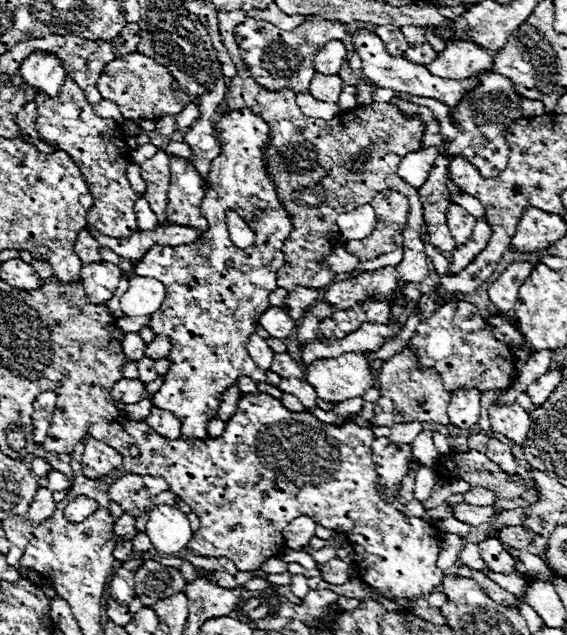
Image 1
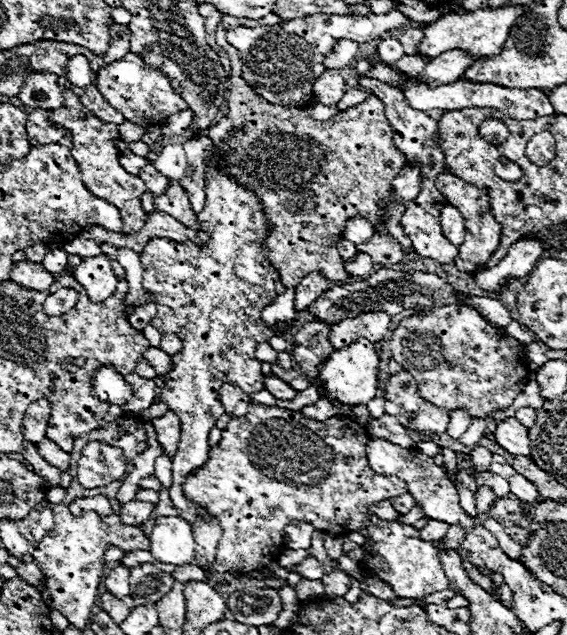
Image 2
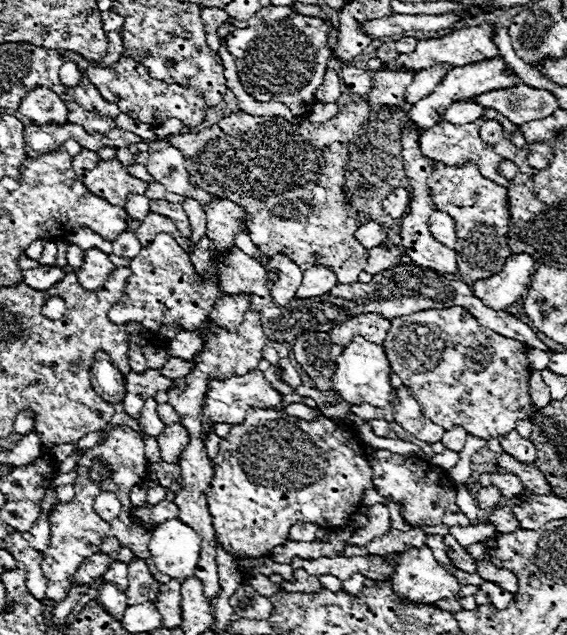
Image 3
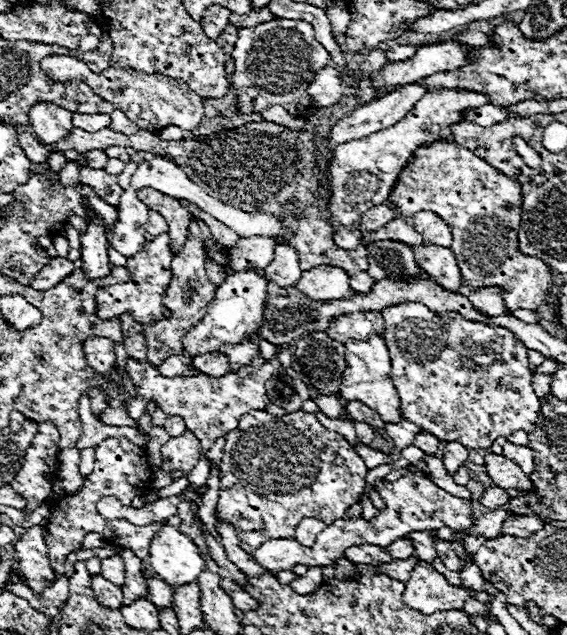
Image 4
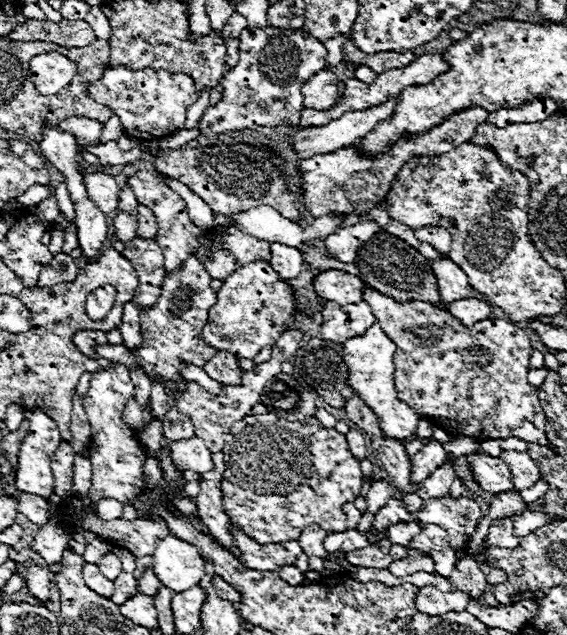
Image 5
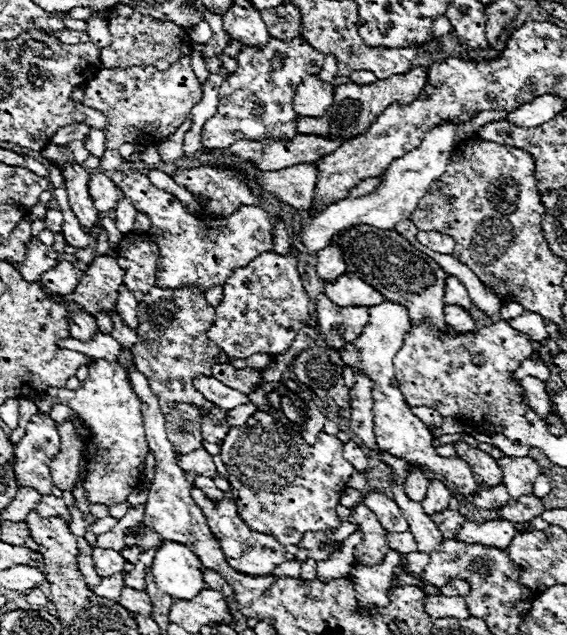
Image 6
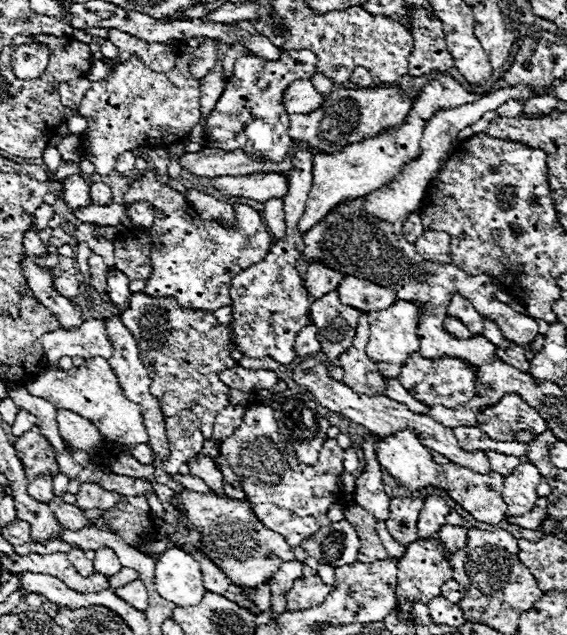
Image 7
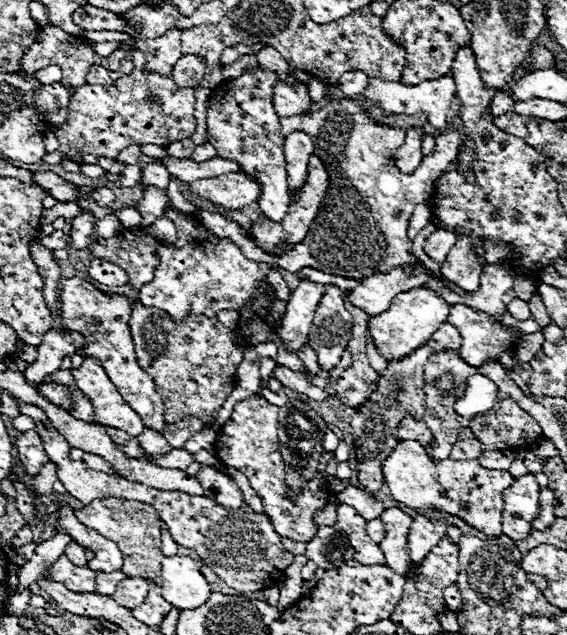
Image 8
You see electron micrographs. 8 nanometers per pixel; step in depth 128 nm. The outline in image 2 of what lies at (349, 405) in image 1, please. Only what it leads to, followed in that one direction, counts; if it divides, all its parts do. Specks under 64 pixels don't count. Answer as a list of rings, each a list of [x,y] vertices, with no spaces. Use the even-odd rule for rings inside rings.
[[[320,398],[314,406],[304,406],[300,412],[306,414],[308,418],[312,418],[312,420],[326,420],[330,416],[338,416],[340,414],[340,404],[336,400],[330,402],[330,400]]]

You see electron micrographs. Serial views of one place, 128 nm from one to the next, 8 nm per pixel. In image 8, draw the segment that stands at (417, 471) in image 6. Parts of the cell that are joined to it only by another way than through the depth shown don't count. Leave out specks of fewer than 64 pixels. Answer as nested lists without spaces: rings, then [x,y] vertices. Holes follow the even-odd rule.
[[[392,506],[382,516],[386,536],[380,542],[382,552],[386,556],[386,566],[394,568],[394,572],[406,574],[410,568],[410,556],[408,556],[408,530],[412,524],[412,516],[404,510]]]

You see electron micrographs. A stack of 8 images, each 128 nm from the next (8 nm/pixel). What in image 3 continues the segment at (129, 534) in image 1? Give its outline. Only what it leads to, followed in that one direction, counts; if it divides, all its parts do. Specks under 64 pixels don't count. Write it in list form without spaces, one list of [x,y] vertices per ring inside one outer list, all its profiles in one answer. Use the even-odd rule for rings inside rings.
[[[154,486],[154,488],[148,488],[148,500],[146,500],[146,506],[156,506],[164,500],[166,496],[166,490],[162,486]]]

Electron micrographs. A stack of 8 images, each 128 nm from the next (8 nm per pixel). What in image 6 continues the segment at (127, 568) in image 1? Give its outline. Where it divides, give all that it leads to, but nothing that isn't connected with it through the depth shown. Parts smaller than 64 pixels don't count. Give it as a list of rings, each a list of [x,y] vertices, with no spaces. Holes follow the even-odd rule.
[[[94,548],[92,552],[92,558],[94,558],[94,568],[98,572],[98,576],[112,576],[116,572],[122,572],[124,570],[124,558],[120,552],[116,550],[104,550],[104,548]]]

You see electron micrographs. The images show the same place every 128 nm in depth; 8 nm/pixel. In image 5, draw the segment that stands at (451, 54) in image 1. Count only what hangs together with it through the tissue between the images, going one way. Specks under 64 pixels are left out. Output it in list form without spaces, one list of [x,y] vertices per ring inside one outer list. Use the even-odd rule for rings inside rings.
[[[398,96],[390,98],[388,102],[384,104],[378,104],[374,108],[368,108],[368,110],[356,110],[356,112],[346,112],[342,114],[338,120],[332,120],[324,126],[318,126],[318,128],[308,128],[308,130],[300,130],[296,134],[292,134],[292,146],[296,150],[296,154],[300,158],[310,158],[314,154],[328,154],[328,152],[334,152],[338,148],[344,148],[344,146],[350,146],[350,144],[356,144],[358,140],[362,140],[368,132],[374,130],[374,126],[382,120],[388,120],[394,110],[396,110],[396,102],[398,102]]]

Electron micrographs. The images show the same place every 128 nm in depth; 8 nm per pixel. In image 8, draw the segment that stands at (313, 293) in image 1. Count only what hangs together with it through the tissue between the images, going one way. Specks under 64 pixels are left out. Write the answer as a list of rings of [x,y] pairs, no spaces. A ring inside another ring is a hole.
[[[396,268],[394,272],[388,272],[386,276],[370,276],[356,288],[348,290],[348,298],[354,306],[362,308],[366,314],[376,316],[390,308],[390,302],[396,294],[408,292],[410,288],[418,288],[428,280],[426,272],[416,270],[414,276],[410,276],[410,270]]]

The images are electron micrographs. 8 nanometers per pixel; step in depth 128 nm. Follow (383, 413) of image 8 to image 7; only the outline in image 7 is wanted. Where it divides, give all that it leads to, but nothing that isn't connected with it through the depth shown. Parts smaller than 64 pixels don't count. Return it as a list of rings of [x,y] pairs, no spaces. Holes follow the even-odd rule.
[[[448,316],[448,318],[444,320],[444,328],[446,328],[450,334],[458,336],[458,338],[470,338],[470,336],[472,336],[472,332],[470,332],[456,316]],[[364,436],[364,472],[356,480],[356,490],[354,490],[354,502],[362,504],[372,516],[378,520],[388,520],[390,518],[390,498],[384,492],[382,484],[382,470],[376,460],[376,452],[372,448],[374,436]]]

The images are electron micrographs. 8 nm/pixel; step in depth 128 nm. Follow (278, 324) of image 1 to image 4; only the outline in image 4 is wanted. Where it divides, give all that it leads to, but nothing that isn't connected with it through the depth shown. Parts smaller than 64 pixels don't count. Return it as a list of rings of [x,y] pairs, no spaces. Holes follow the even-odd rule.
[[[278,244],[274,248],[274,260],[264,268],[264,272],[280,288],[296,286],[298,278],[302,276],[302,270],[300,270],[298,256],[296,256],[294,248],[290,248],[286,244]]]

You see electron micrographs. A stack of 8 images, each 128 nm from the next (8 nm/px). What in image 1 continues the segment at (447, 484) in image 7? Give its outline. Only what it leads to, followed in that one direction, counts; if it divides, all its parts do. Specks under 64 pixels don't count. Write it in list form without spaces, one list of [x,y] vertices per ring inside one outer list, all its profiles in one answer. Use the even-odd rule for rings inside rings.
[[[342,354],[338,358],[314,360],[308,366],[306,382],[314,386],[318,398],[330,402],[344,402],[362,396],[366,388],[374,386],[374,376],[364,354]]]

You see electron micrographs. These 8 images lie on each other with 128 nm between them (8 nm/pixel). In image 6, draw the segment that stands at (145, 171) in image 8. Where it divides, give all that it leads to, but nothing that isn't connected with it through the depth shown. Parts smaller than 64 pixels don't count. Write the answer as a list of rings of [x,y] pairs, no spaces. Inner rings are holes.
[[[140,172],[124,176],[118,188],[134,202],[138,212],[146,212],[146,216],[152,220],[152,238],[160,248],[158,288],[184,288],[196,284],[206,292],[210,286],[222,286],[230,278],[230,272],[246,266],[250,260],[254,260],[254,256],[272,252],[274,226],[270,216],[258,206],[242,206],[228,218],[220,218],[220,226],[212,226],[208,220],[190,216],[182,202],[178,202],[172,194],[156,188],[148,176]]]

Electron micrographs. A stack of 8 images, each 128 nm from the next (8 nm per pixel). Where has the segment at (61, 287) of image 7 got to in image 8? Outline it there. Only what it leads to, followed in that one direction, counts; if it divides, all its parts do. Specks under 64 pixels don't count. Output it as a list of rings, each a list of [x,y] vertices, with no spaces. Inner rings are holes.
[[[66,278],[60,280],[60,310],[62,329],[65,332],[76,330],[82,332],[88,338],[88,346],[82,350],[82,356],[98,356],[102,360],[102,366],[106,372],[110,372],[110,380],[114,380],[118,392],[122,392],[122,398],[142,416],[146,428],[152,428],[154,432],[162,434],[164,430],[164,404],[154,388],[154,380],[150,374],[146,374],[136,360],[134,354],[134,342],[128,328],[130,320],[130,308],[132,300],[124,296],[108,296],[100,290],[96,290],[90,282],[84,282],[80,278]]]

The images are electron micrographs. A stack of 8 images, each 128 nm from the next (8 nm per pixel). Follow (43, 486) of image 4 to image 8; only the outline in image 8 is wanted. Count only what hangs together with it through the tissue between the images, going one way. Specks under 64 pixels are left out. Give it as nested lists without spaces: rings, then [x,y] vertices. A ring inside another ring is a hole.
[[[28,430],[28,432],[20,432],[14,438],[14,446],[18,452],[18,460],[22,464],[22,468],[26,470],[26,474],[36,476],[38,470],[48,462],[48,456],[42,448],[42,440],[36,434],[36,430]]]

